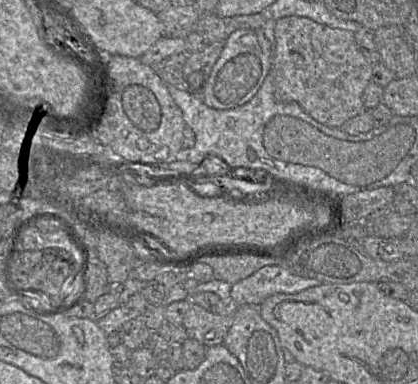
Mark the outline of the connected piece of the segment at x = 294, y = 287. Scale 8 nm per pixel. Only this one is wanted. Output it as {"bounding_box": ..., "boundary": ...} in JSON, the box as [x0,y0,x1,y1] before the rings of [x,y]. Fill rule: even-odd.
{"bounding_box":[230,265,320,307],"boundary":[[[268,265],[233,284],[230,294],[234,307],[260,305],[275,293],[293,294],[320,284],[319,280],[296,276],[280,265]]]}

